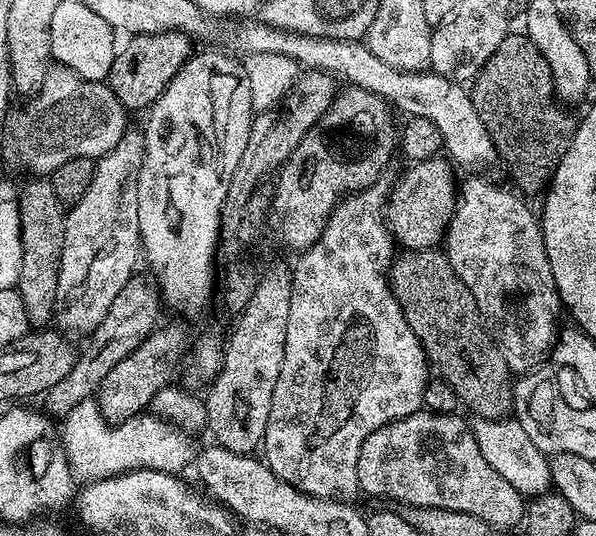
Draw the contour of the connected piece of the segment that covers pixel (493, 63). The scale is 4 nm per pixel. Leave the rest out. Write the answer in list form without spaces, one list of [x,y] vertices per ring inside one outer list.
[[[511,31],[504,38],[504,42],[496,46],[496,54],[488,58],[486,65],[474,77],[469,94],[480,121],[491,136],[497,159],[506,163],[506,168],[514,179],[513,187],[527,197],[536,195],[538,191],[539,195],[549,185],[556,166],[562,161],[572,142],[576,120],[562,109],[565,107],[556,99],[554,79],[536,46],[532,46],[532,42],[521,31]]]

